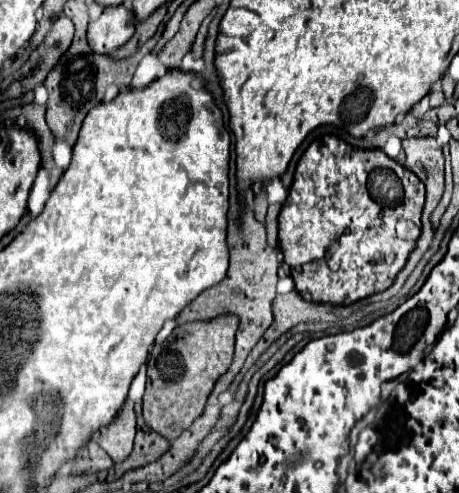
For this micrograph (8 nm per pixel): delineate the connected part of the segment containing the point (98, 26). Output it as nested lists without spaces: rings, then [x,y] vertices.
[[[124,5],[104,9],[98,21],[88,25],[88,45],[94,53],[110,55],[134,35],[132,11]]]

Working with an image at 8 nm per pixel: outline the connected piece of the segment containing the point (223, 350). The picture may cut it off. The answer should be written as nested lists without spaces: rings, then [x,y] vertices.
[[[218,317],[180,325],[172,331],[164,347],[154,347],[148,359],[148,381],[144,393],[144,421],[170,443],[180,437],[196,417],[202,415],[214,383],[224,375],[234,357],[236,317]]]

